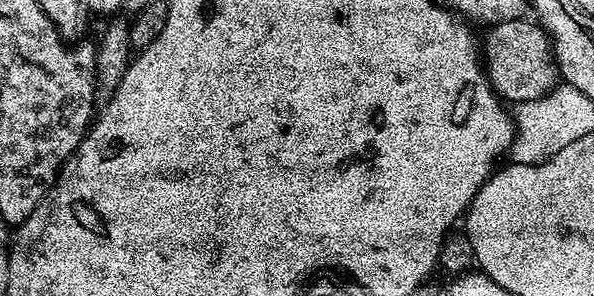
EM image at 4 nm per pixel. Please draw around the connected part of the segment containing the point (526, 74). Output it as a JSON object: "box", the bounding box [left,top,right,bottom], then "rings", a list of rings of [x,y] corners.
{"box":[483,17,559,104],"rings":[[[521,17],[492,25],[488,32],[485,44],[483,40],[486,76],[493,91],[504,101],[511,104],[534,101],[535,98],[545,96],[556,87],[559,73],[553,56],[552,43],[540,24]]]}

